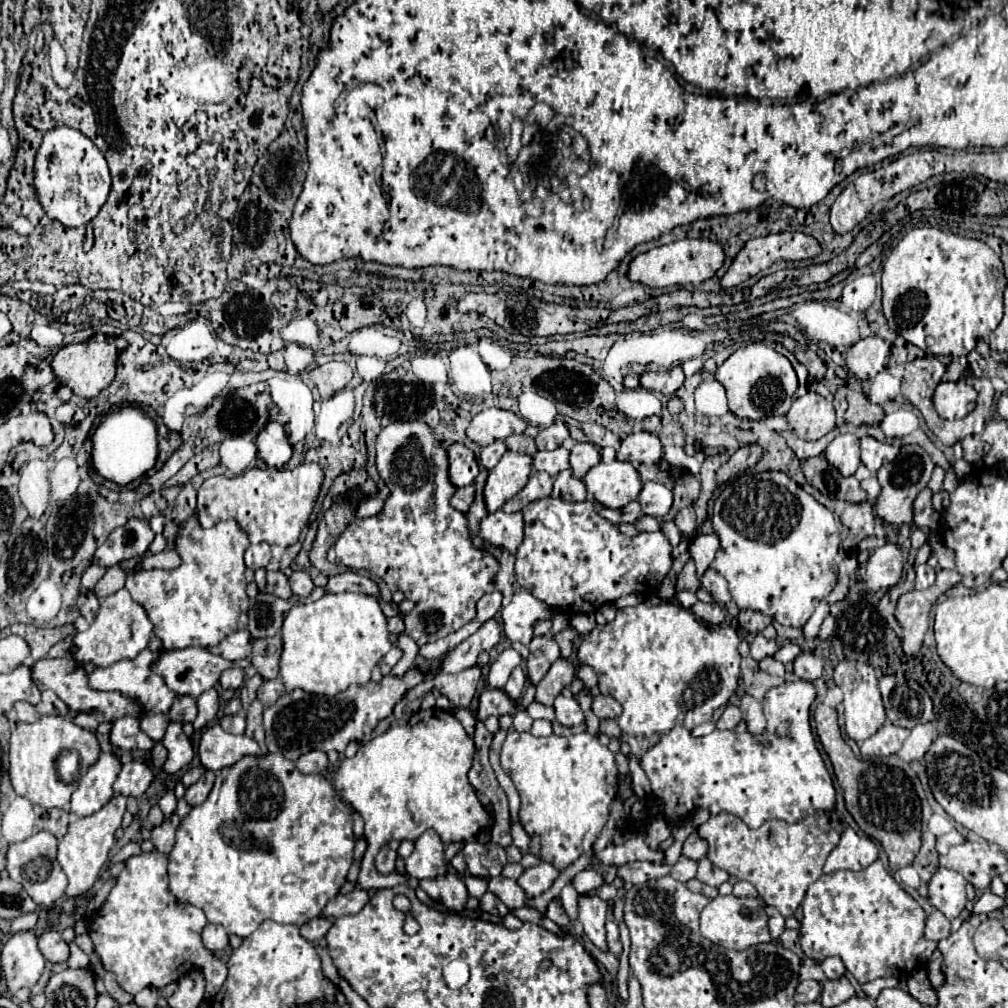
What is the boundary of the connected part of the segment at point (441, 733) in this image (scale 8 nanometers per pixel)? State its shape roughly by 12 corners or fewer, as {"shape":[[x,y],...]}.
{"shape":[[417,711],[335,771],[365,821],[355,883],[391,839],[475,841],[493,813],[467,779],[475,743],[453,713]]}

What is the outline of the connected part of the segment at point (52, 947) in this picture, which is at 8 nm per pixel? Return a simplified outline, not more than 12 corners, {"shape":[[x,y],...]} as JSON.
{"shape":[[57,931],[39,935],[39,951],[49,963],[63,963],[69,945]]}

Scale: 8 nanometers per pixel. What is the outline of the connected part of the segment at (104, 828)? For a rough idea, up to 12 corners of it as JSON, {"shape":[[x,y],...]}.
{"shape":[[125,801],[69,823],[57,861],[69,877],[67,897],[99,879]]}

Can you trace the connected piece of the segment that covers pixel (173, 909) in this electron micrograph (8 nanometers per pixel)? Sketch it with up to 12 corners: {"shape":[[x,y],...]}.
{"shape":[[167,855],[127,859],[89,937],[131,995],[227,965],[179,903]]}

